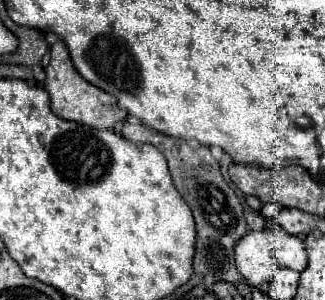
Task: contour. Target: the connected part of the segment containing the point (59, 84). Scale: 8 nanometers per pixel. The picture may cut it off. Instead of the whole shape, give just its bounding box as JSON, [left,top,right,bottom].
[43,40,127,130]

